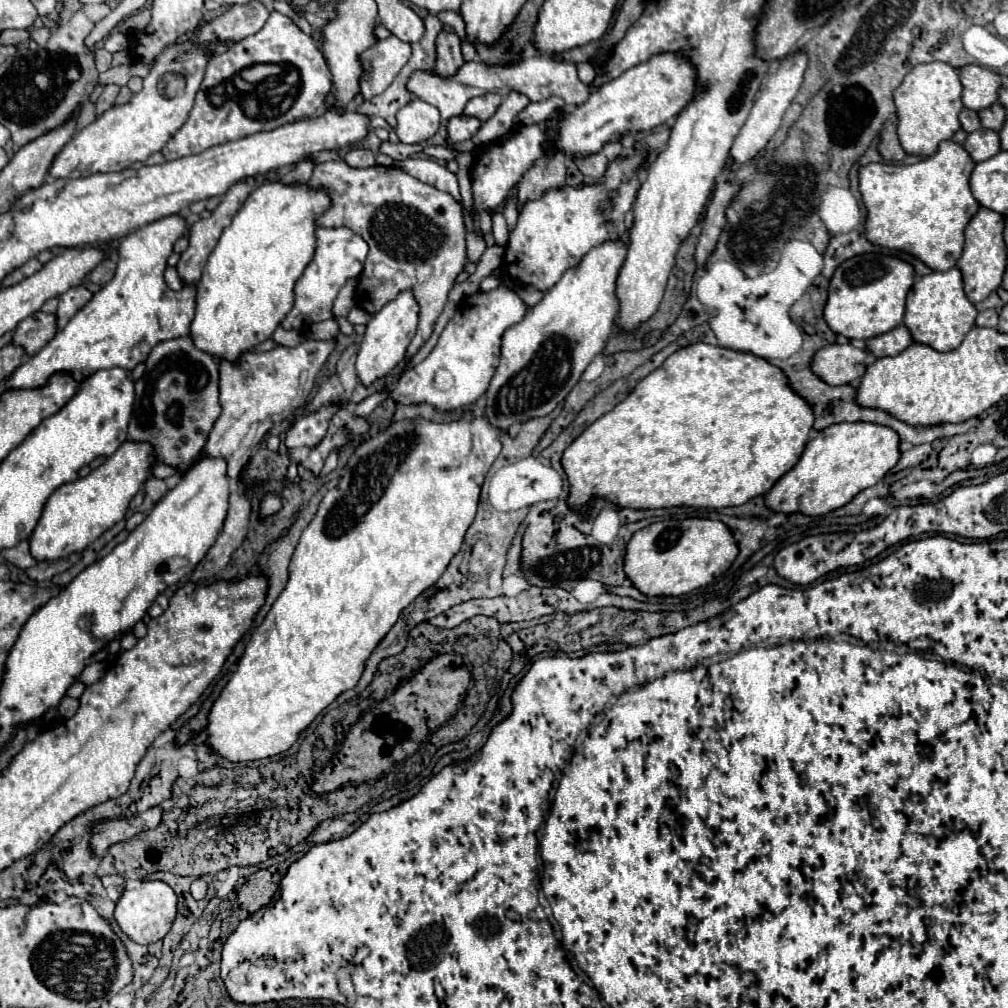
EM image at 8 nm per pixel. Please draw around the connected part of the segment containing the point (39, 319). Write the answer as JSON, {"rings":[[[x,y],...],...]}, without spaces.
{"rings":[[[39,310],[23,320],[23,338],[17,330],[13,332],[13,344],[23,346],[27,356],[35,356],[41,348],[45,348],[45,344],[55,336],[55,332],[55,314]]]}

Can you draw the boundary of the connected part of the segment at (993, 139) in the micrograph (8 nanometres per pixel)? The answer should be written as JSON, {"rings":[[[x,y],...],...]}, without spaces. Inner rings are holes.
{"rings":[[[979,128],[975,132],[971,132],[965,140],[965,150],[971,154],[971,158],[975,162],[983,162],[995,154],[999,154],[1001,150],[1001,138],[995,130],[987,130],[987,128]]]}

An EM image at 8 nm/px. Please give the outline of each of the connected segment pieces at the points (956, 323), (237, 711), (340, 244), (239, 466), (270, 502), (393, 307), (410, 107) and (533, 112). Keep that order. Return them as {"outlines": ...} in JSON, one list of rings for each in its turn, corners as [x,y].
{"outlines":[[[[951,268],[945,272],[931,272],[915,280],[911,292],[907,294],[903,324],[911,330],[915,342],[927,344],[939,352],[947,352],[963,342],[965,334],[975,326],[975,318],[977,308],[963,290],[963,274],[959,268]]],[[[465,414],[459,422],[451,422],[451,424],[433,424],[433,422],[423,420],[423,418],[401,420],[401,422],[391,424],[383,432],[379,432],[375,438],[369,438],[369,440],[359,444],[355,454],[349,458],[349,464],[347,464],[345,474],[341,476],[341,482],[323,496],[315,518],[303,530],[299,546],[295,548],[295,554],[293,554],[291,564],[289,564],[289,580],[287,580],[285,590],[275,600],[273,608],[269,610],[269,614],[263,620],[263,624],[253,630],[251,640],[249,640],[249,644],[247,644],[247,648],[245,648],[245,652],[243,652],[243,656],[237,664],[237,670],[233,672],[231,680],[225,684],[221,696],[213,702],[213,708],[211,708],[209,718],[207,718],[209,724],[207,724],[207,740],[205,740],[207,746],[213,750],[213,754],[223,756],[229,762],[253,762],[253,760],[261,760],[261,758],[281,754],[297,742],[299,734],[341,692],[357,686],[371,652],[379,646],[379,642],[393,628],[401,610],[407,608],[421,592],[425,592],[429,586],[433,586],[441,578],[445,568],[449,566],[451,558],[459,552],[459,548],[463,544],[463,536],[465,536],[467,528],[471,526],[471,522],[477,514],[477,502],[479,502],[479,494],[481,494],[485,474],[489,472],[489,468],[495,462],[495,458],[499,456],[499,452],[501,452],[501,448],[499,448],[497,430],[491,428],[489,422],[483,416],[471,420],[471,414]]],[[[319,226],[315,230],[315,238],[317,238],[315,256],[307,264],[307,268],[303,270],[301,278],[295,284],[295,306],[281,322],[281,326],[287,330],[291,330],[291,328],[301,330],[301,328],[307,328],[315,322],[333,318],[331,308],[333,308],[337,292],[345,286],[345,282],[349,278],[357,278],[363,272],[363,262],[367,258],[369,246],[359,234],[355,234],[353,230],[349,230],[345,226],[341,226],[341,228]]],[[[305,340],[295,348],[277,346],[269,352],[247,352],[233,364],[221,360],[219,402],[223,412],[217,418],[203,450],[211,458],[221,456],[227,460],[227,474],[231,480],[241,478],[253,448],[263,440],[269,428],[305,404],[313,388],[315,374],[333,350],[335,340]]],[[[271,494],[271,496],[265,496],[261,500],[261,516],[269,516],[269,514],[275,514],[277,510],[281,510],[281,498],[277,494]]],[[[401,292],[395,300],[387,302],[383,310],[371,318],[371,322],[367,324],[367,332],[363,334],[363,340],[359,344],[359,352],[355,360],[357,376],[363,386],[371,386],[375,380],[389,376],[393,368],[397,368],[405,360],[407,346],[413,340],[415,330],[417,330],[417,314],[419,314],[419,306],[413,294]]],[[[413,98],[397,112],[397,136],[403,144],[423,142],[439,130],[439,110],[419,98]]],[[[547,98],[543,102],[531,102],[525,110],[521,110],[517,114],[517,122],[519,124],[543,124],[555,110],[563,108],[563,100],[561,98]]]]}

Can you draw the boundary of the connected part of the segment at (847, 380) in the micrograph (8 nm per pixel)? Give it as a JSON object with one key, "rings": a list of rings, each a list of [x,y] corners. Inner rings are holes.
{"rings":[[[831,344],[815,354],[813,370],[827,384],[853,384],[861,380],[867,370],[869,352],[867,348],[857,348],[853,344]]]}

